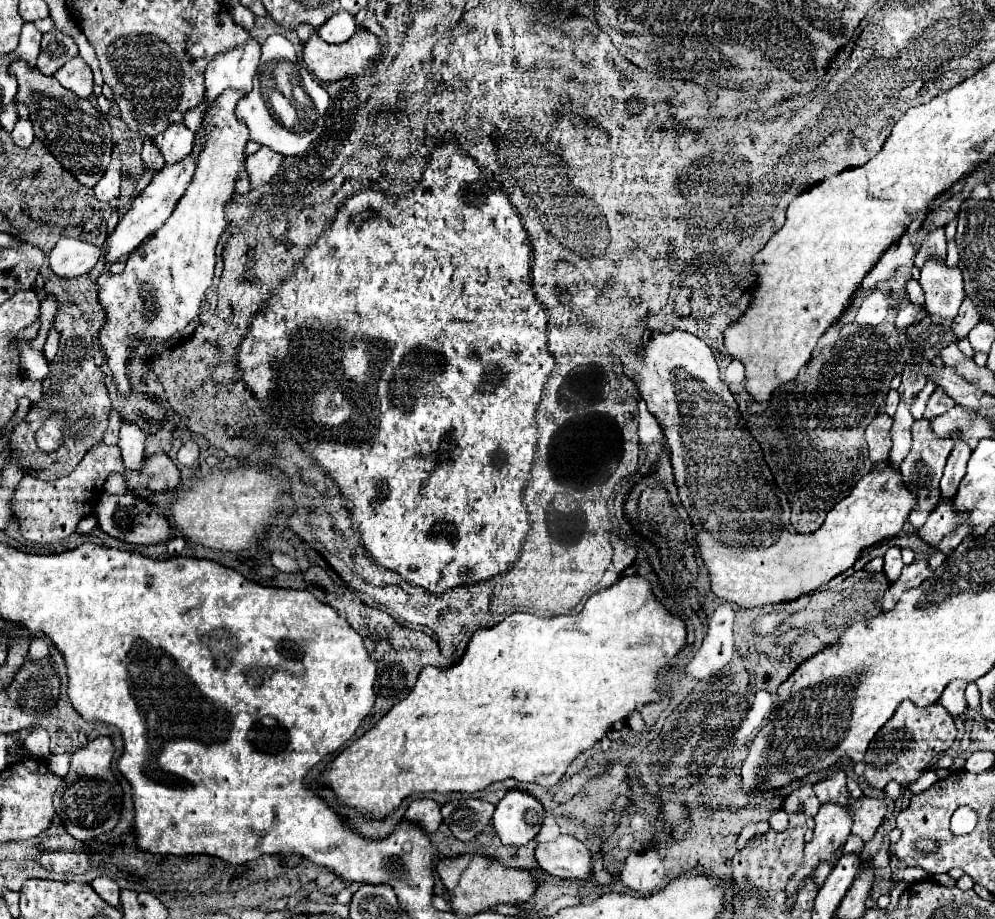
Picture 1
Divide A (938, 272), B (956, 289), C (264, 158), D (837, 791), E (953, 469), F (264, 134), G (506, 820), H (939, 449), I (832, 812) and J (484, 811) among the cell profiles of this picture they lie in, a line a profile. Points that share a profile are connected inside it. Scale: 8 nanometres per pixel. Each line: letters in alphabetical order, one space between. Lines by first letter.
A B
C
D
E
F
G
H
I
J

